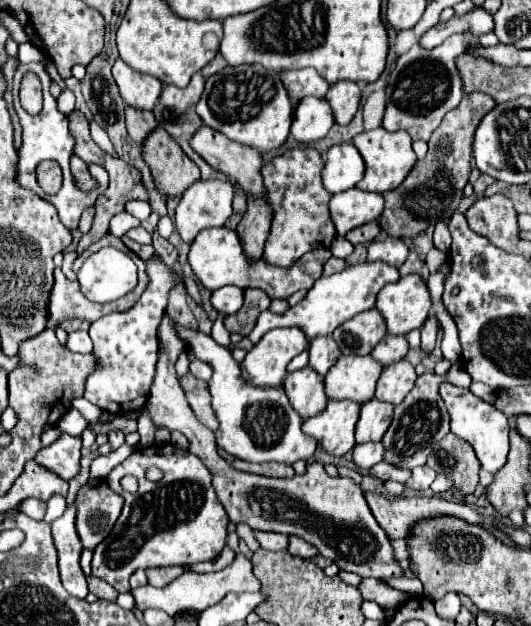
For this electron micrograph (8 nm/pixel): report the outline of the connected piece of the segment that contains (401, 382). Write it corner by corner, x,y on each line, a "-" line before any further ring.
397,361
389,367
383,367
383,373
377,381
377,393
375,397
379,401
387,401
387,403
401,403
405,399
405,395
413,389
417,379
415,367
409,361

